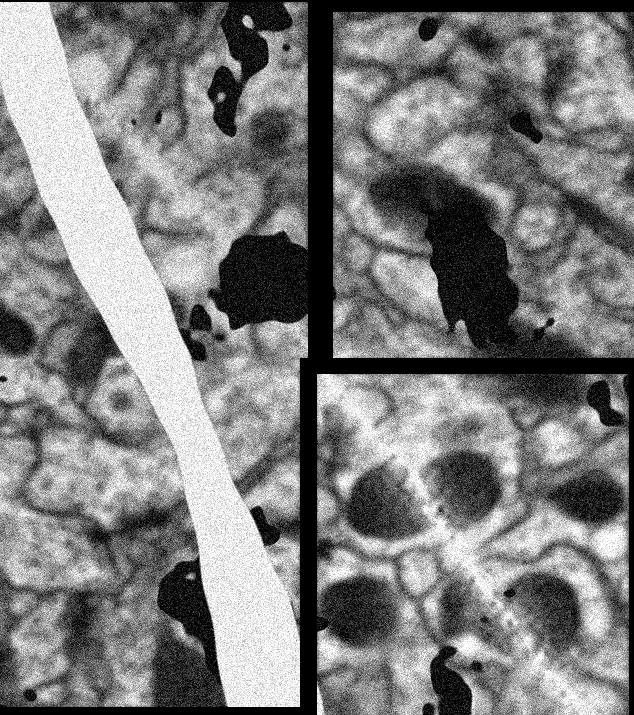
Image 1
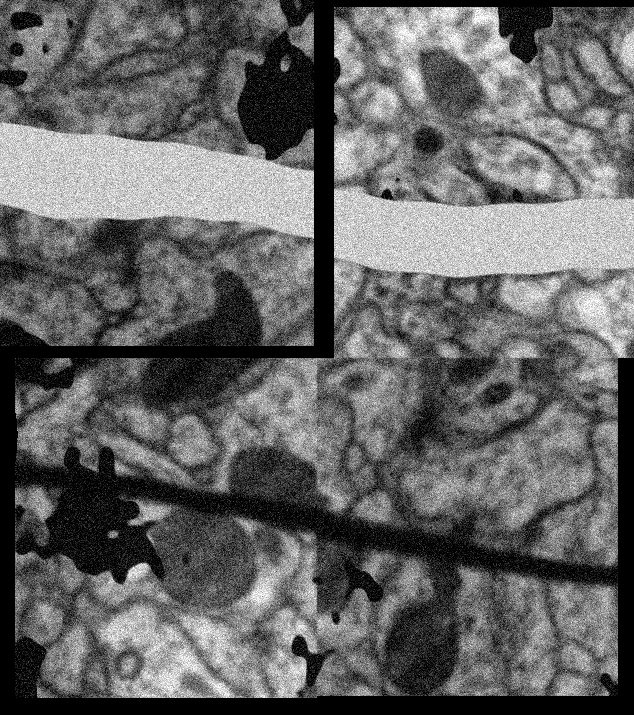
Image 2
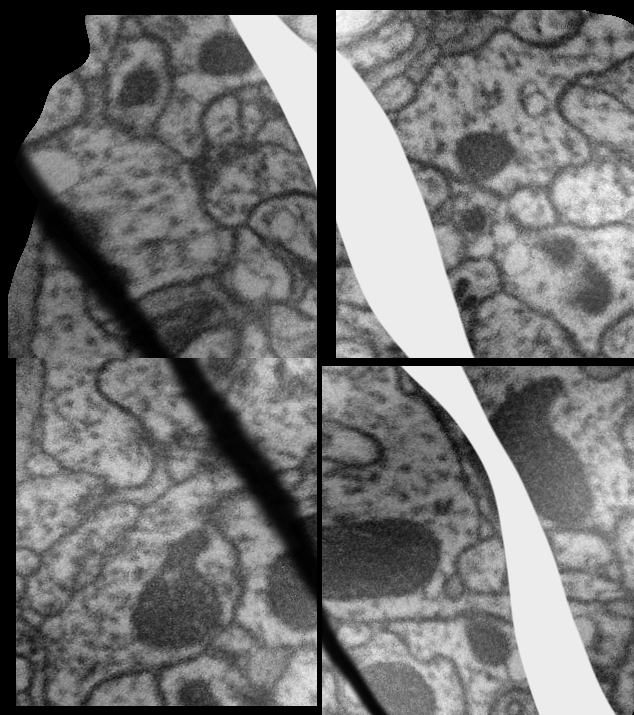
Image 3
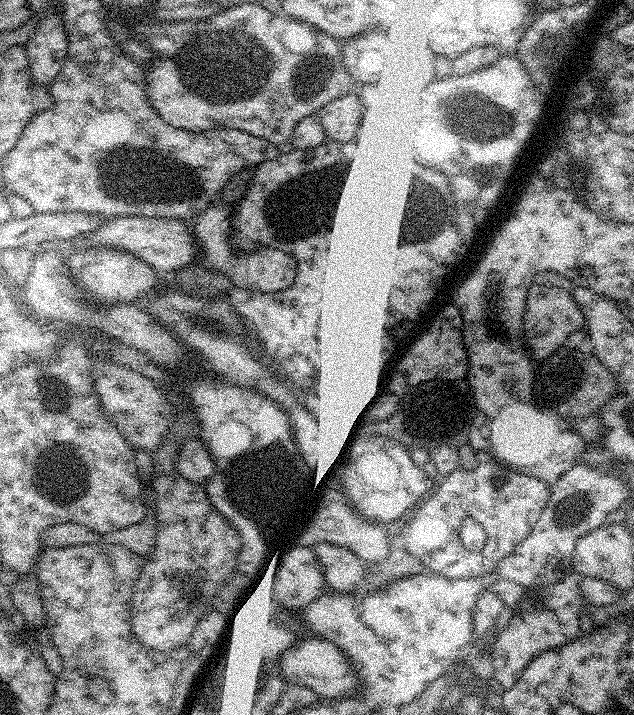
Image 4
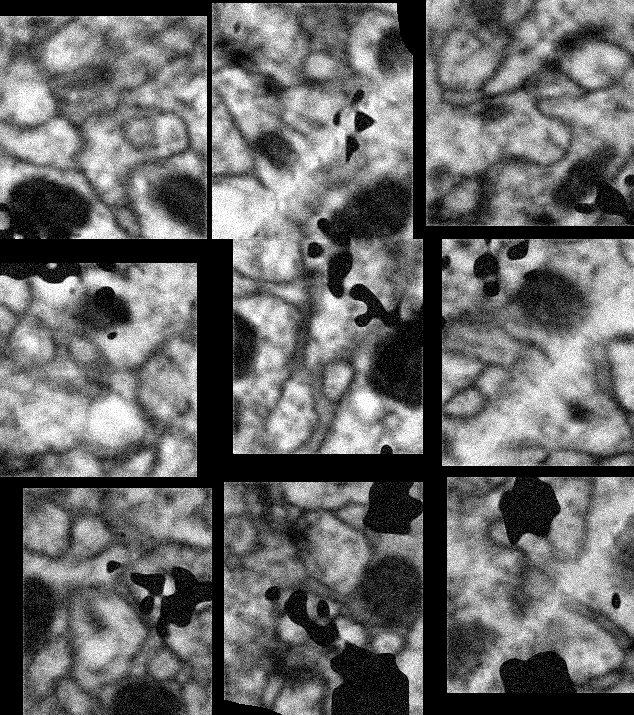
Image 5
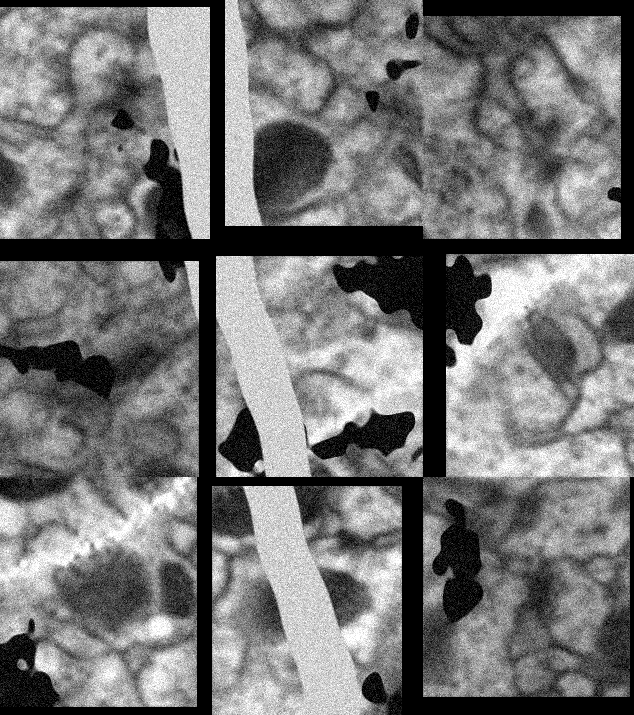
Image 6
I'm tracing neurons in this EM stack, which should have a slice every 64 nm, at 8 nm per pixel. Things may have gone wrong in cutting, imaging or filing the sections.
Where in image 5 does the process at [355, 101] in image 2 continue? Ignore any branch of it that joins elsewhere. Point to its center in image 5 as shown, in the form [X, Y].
[90, 537]

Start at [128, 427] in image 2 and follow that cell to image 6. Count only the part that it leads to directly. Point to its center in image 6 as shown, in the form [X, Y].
[19, 413]

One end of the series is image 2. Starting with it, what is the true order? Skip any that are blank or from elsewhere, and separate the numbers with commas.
2, 3, 1, 6, 4, 5

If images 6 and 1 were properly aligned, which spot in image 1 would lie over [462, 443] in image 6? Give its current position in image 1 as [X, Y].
[228, 427]

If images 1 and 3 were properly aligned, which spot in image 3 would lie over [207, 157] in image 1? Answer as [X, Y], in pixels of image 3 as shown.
[415, 141]

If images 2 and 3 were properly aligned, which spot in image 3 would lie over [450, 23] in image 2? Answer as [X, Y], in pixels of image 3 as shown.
[505, 107]

